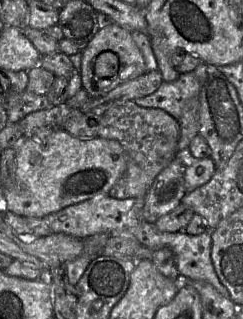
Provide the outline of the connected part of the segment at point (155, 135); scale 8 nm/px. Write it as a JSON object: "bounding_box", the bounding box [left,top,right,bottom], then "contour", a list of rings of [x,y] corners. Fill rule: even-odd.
{"bounding_box":[98,101,180,199],"contour":[[[127,101],[103,113],[98,137],[117,140],[127,154],[126,170],[109,195],[117,199],[145,197],[158,174],[177,157],[180,123],[160,108],[142,107]]]}

